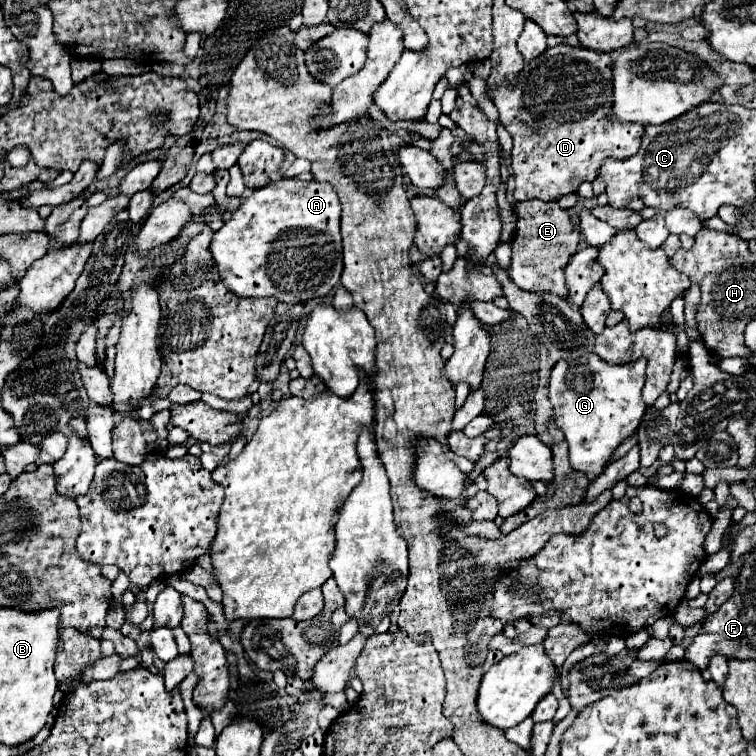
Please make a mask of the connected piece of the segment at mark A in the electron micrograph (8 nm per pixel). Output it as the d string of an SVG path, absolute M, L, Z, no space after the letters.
M279 179L261 189L247 193L231 219L215 231L209 251L213 263L225 287L239 297L277 297L285 303L305 303L315 297L325 297L337 283L343 271L341 255L341 233L339 233L339 197L329 183L319 181L299 181L299 179Z

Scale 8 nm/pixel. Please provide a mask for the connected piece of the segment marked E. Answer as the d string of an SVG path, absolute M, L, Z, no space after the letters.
M539 199L517 201L515 213L517 213L517 231L515 239L511 241L513 255L507 269L511 281L525 291L549 291L565 299L567 289L563 267L567 265L569 257L577 251L577 243L581 239L577 227L569 219L567 211L553 201L539 201Z

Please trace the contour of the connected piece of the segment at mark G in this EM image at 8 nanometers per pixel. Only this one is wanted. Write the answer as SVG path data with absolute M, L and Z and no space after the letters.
M593 353L577 363L559 359L551 369L549 399L555 411L555 425L565 433L573 469L585 473L591 481L603 473L613 449L639 427L647 409L641 401L643 383L645 359L611 365Z

